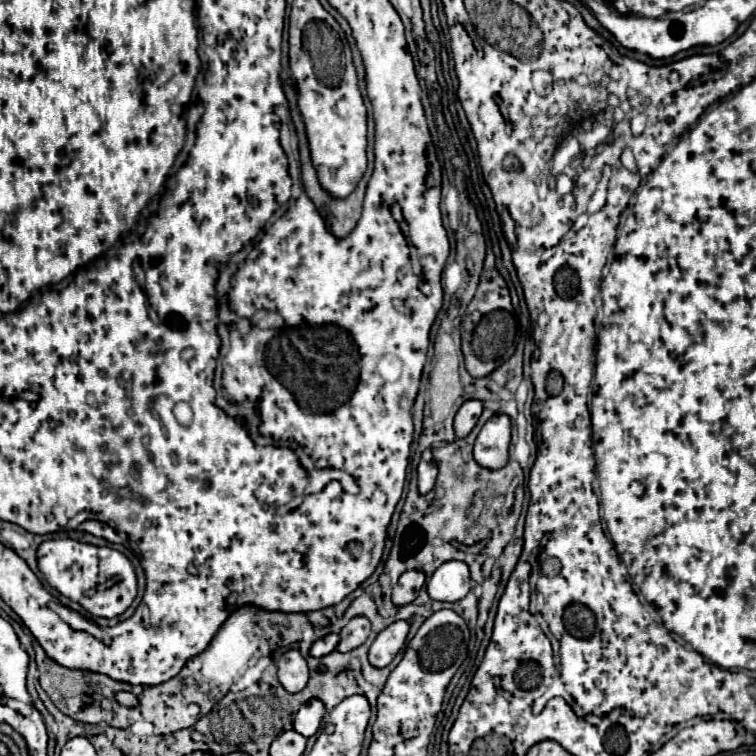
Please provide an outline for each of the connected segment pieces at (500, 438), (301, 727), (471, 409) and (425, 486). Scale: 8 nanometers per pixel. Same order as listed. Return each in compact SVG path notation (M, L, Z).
M494 414L480 430L474 442L474 458L480 466L498 470L508 462L510 446L510 418L506 414Z
M306 702L300 706L298 714L294 716L294 730L306 738L314 736L324 716L324 704L322 702Z
M468 400L460 406L454 418L454 432L456 438L464 438L470 434L470 430L476 426L478 418L482 414L482 402L480 400Z
M424 450L420 464L418 464L418 490L420 490L420 494L426 494L432 490L432 486L436 482L436 474L438 474L438 468L432 458L432 450Z

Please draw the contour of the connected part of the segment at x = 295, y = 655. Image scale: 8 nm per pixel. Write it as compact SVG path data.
M288 650L278 660L278 680L290 694L300 692L308 684L308 664L298 650Z

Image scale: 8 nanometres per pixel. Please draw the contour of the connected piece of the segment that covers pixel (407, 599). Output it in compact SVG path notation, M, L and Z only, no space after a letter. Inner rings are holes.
M408 570L408 572L404 572L400 576L400 580L398 580L398 584L392 590L392 602L396 606L410 604L418 596L424 580L426 580L426 576L424 576L422 570Z

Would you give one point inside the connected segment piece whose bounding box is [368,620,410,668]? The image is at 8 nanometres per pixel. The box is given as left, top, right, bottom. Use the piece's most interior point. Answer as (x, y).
(389, 642)

